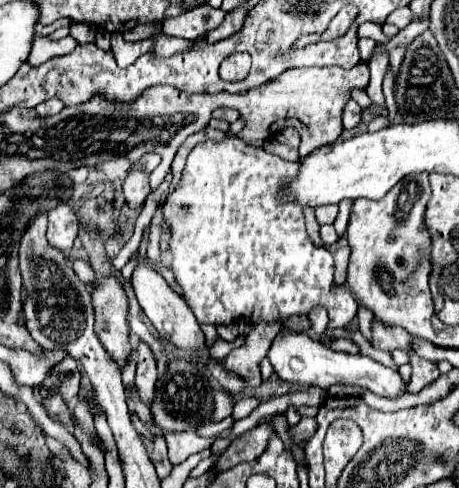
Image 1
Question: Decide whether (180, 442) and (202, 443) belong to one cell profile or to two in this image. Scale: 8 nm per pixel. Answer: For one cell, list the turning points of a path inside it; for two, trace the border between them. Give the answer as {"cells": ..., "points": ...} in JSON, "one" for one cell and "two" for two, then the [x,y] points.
{"cells":"one","points":[[191,446]]}

